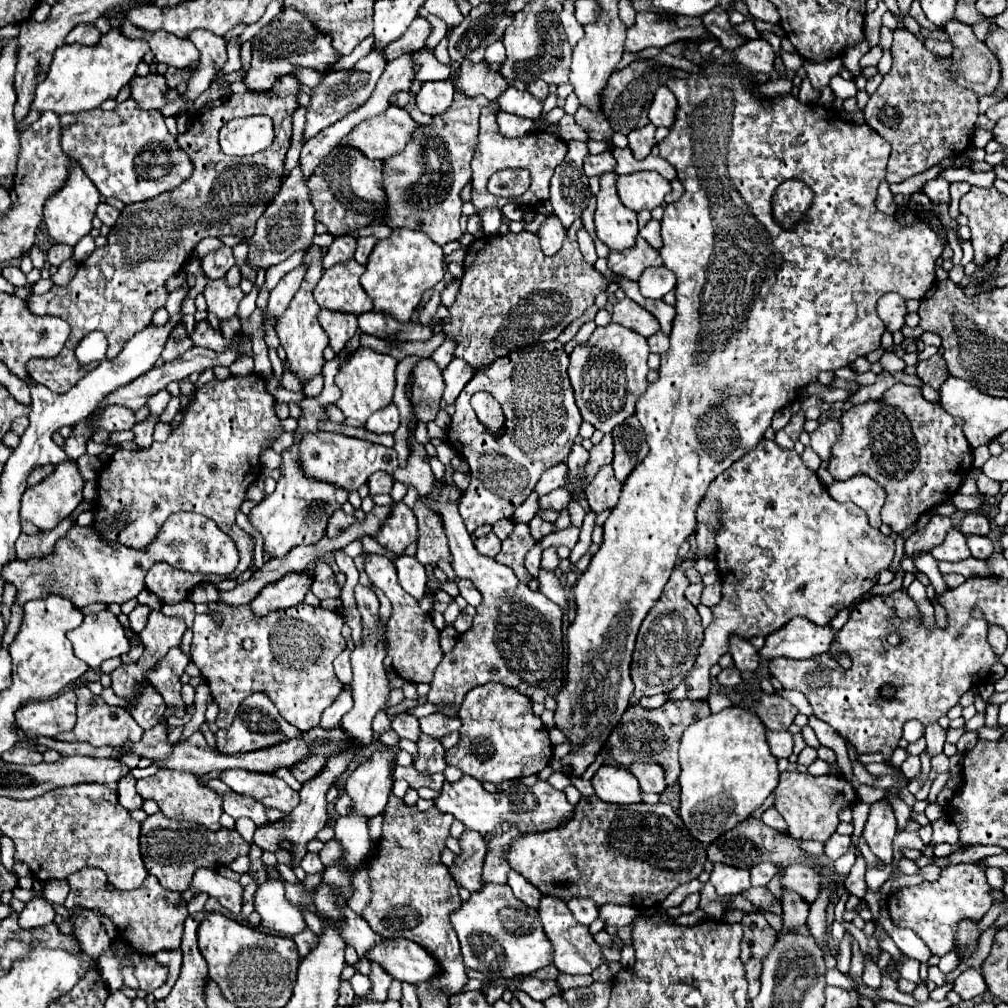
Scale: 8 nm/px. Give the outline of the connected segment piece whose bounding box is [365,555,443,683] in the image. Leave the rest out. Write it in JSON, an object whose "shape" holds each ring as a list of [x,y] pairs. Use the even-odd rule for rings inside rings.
{"shape":[[[367,555],[365,557],[365,573],[369,579],[379,587],[391,601],[393,613],[387,623],[387,635],[385,635],[385,647],[387,655],[393,659],[393,669],[399,677],[403,677],[409,683],[429,683],[433,679],[433,671],[439,665],[443,651],[439,647],[439,631],[435,629],[431,615],[421,613],[419,603],[403,591],[403,587],[397,581],[397,571],[391,559],[383,555]]]}

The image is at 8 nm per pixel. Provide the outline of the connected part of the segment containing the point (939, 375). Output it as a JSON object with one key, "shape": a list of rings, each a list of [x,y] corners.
{"shape":[[[933,355],[931,359],[919,361],[917,363],[917,377],[921,377],[925,385],[931,385],[938,391],[943,385],[943,381],[949,377],[945,359],[941,355]]]}

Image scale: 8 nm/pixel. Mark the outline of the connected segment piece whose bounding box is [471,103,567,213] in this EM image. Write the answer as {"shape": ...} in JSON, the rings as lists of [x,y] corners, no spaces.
{"shape":[[[489,103],[483,111],[481,111],[481,129],[479,129],[479,145],[477,151],[473,155],[471,161],[471,169],[473,169],[473,179],[471,179],[471,203],[475,205],[475,211],[481,213],[483,209],[489,207],[503,207],[509,203],[509,199],[501,199],[495,197],[487,191],[487,181],[489,177],[499,171],[499,169],[507,169],[507,167],[523,167],[529,169],[531,173],[531,187],[517,199],[513,199],[513,203],[523,205],[523,207],[535,207],[541,205],[549,199],[549,179],[553,177],[555,167],[565,159],[567,155],[567,143],[557,137],[557,135],[549,135],[549,133],[529,133],[525,137],[515,137],[515,139],[507,139],[499,133],[497,121],[495,121],[495,111],[499,107],[495,103]]]}

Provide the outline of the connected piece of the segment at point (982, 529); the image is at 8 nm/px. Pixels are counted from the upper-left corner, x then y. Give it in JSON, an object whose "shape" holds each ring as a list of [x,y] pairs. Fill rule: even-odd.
{"shape":[[[967,513],[961,521],[961,533],[965,535],[989,535],[989,521],[983,513]]]}

